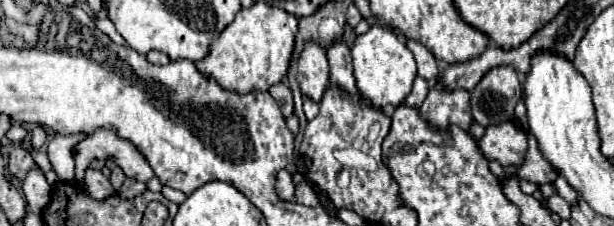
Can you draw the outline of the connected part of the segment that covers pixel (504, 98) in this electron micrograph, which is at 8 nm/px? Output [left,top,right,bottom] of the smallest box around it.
[471,67,521,127]

